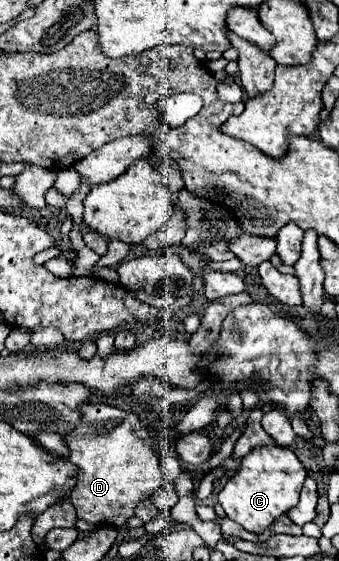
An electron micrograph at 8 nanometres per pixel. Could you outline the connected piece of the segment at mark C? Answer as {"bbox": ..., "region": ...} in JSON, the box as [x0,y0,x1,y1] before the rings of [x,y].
{"bbox":[219,448,307,534],"region":[[[255,448],[247,456],[243,456],[237,476],[229,478],[223,490],[219,492],[219,504],[223,506],[227,518],[241,524],[247,532],[261,534],[273,524],[275,518],[295,508],[305,478],[307,472],[303,464],[289,448]]]}

